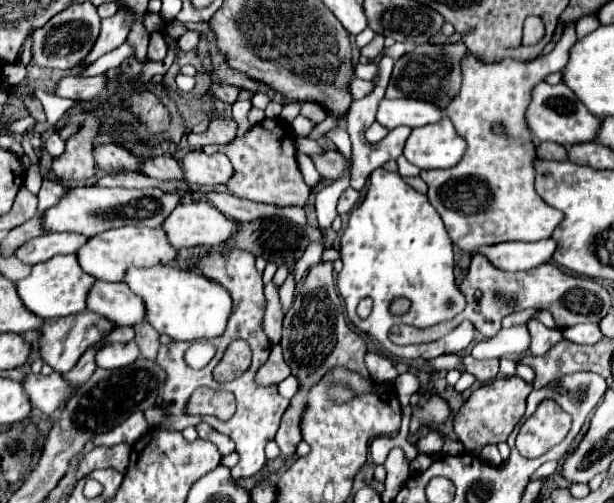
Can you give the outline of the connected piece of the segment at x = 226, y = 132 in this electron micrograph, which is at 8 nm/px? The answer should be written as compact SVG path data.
M216 119L210 123L210 127L202 133L190 133L188 135L188 143L190 147L198 147L198 145L208 145L208 143L218 143L218 145L226 145L230 143L230 139L236 137L236 123L234 121L226 121L226 119Z

